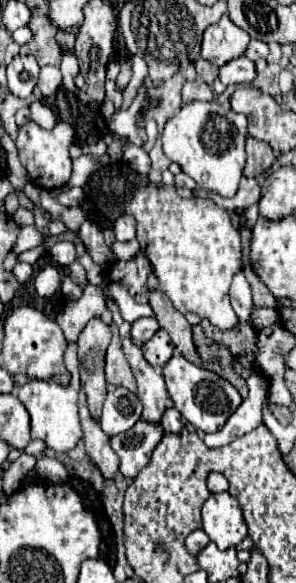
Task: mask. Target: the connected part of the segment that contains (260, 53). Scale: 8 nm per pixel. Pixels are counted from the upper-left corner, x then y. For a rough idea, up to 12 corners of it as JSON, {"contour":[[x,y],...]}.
{"contour":[[253,39],[245,55],[251,61],[269,55],[267,43]]}

